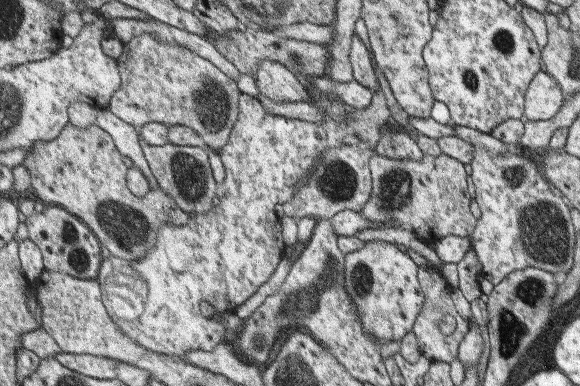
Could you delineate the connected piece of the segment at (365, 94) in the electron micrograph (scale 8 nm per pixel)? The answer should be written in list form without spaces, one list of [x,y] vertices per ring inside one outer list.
[[[324,76],[312,78],[312,90],[337,95],[342,102],[355,109],[364,109],[369,104],[374,94],[371,90],[360,85],[360,83],[354,79],[344,83],[332,81]]]

